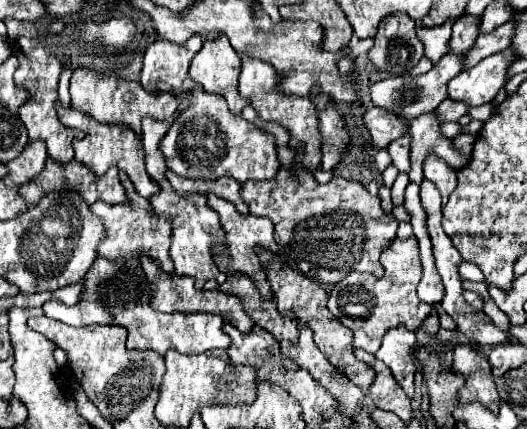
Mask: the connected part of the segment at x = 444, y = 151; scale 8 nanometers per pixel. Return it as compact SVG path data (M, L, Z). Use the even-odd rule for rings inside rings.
M437 110L411 120L409 124L409 134L411 134L411 172L409 172L409 180L421 184L423 176L423 162L427 158L427 154L437 154L439 158L443 158L453 170L461 170L467 162L469 156L461 154L455 150L453 140L443 136L441 130L441 120L437 120Z

